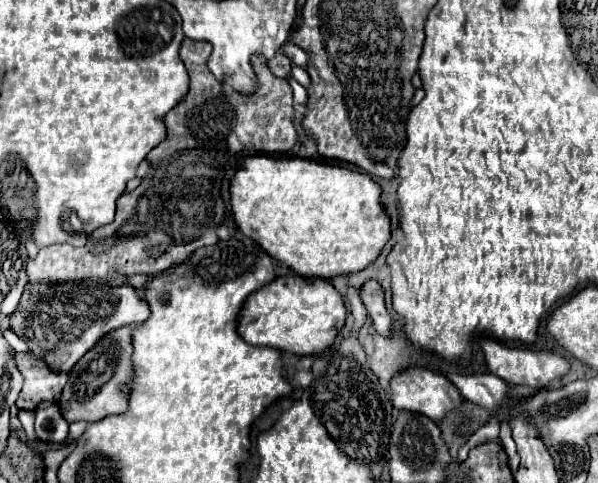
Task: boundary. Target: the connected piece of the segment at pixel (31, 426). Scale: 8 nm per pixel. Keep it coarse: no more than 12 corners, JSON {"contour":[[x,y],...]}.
{"contour":[[19,411],[27,439],[37,443],[35,411]]}

